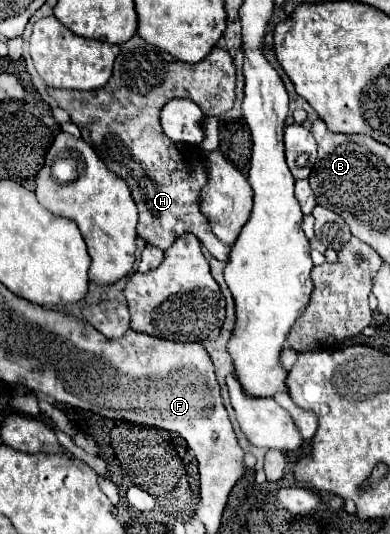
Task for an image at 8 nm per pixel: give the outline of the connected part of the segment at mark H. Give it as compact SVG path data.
M134 35L130 41L120 45L120 55L114 63L112 81L108 81L100 91L62 91L62 89L50 89L50 95L56 99L56 103L70 113L72 123L76 123L82 131L82 139L94 147L98 157L106 163L106 167L116 173L120 179L124 179L132 191L132 197L138 207L138 237L142 237L146 243L168 249L170 243L182 235L182 233L194 233L200 243L220 261L228 259L230 247L216 239L216 235L210 229L208 219L200 213L200 191L206 185L208 173L188 169L186 157L174 143L164 135L160 127L160 111L162 107L176 97L192 99L206 115L220 115L228 109L232 109L234 103L234 81L236 81L236 69L226 49L214 47L210 55L206 55L204 61L198 61L196 65L174 61L168 53L148 49L146 41L140 35Z

